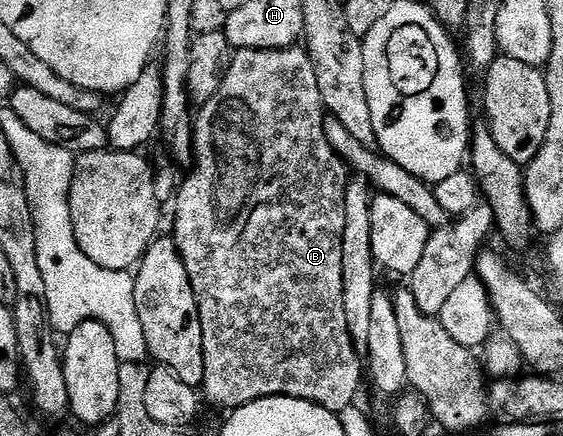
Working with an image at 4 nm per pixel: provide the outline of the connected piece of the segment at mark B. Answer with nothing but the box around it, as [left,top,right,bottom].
[173,46,365,414]

